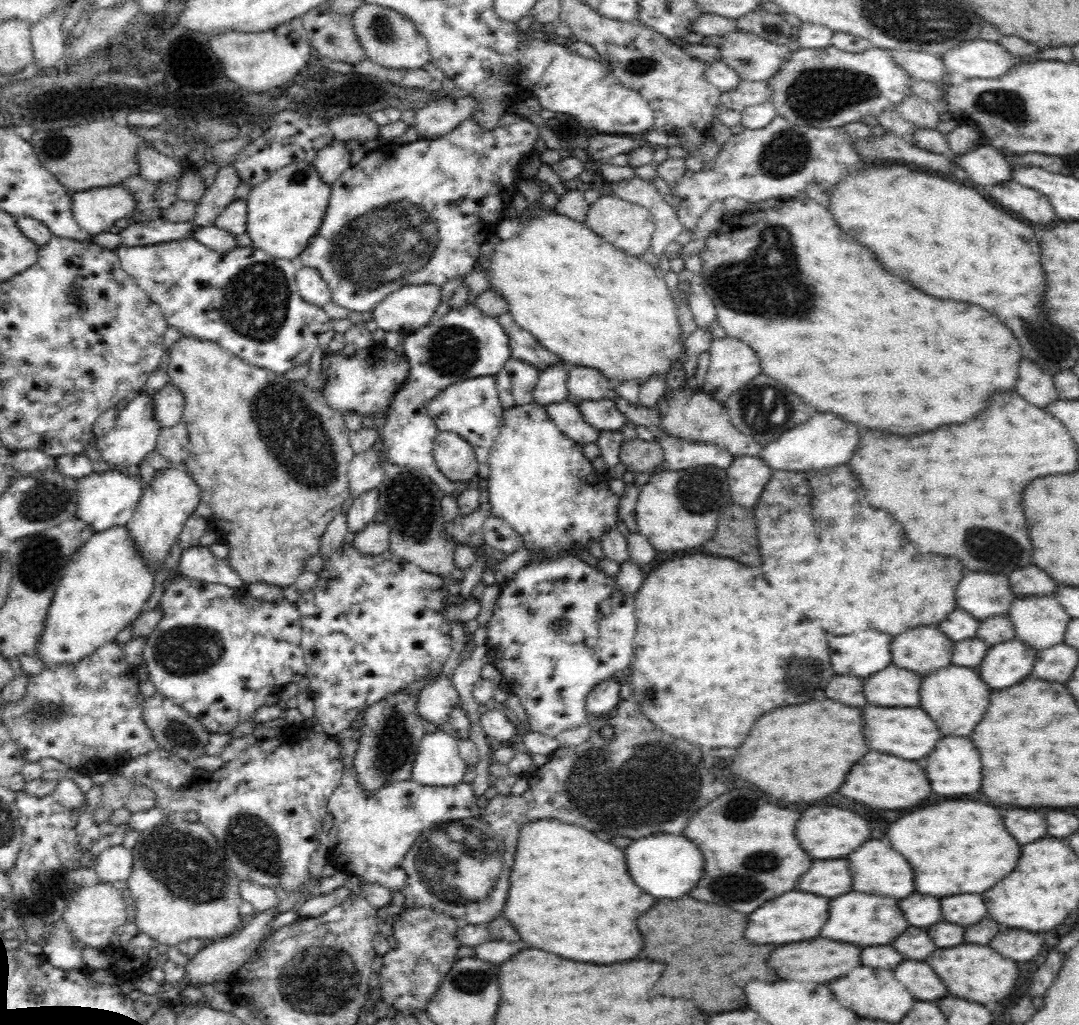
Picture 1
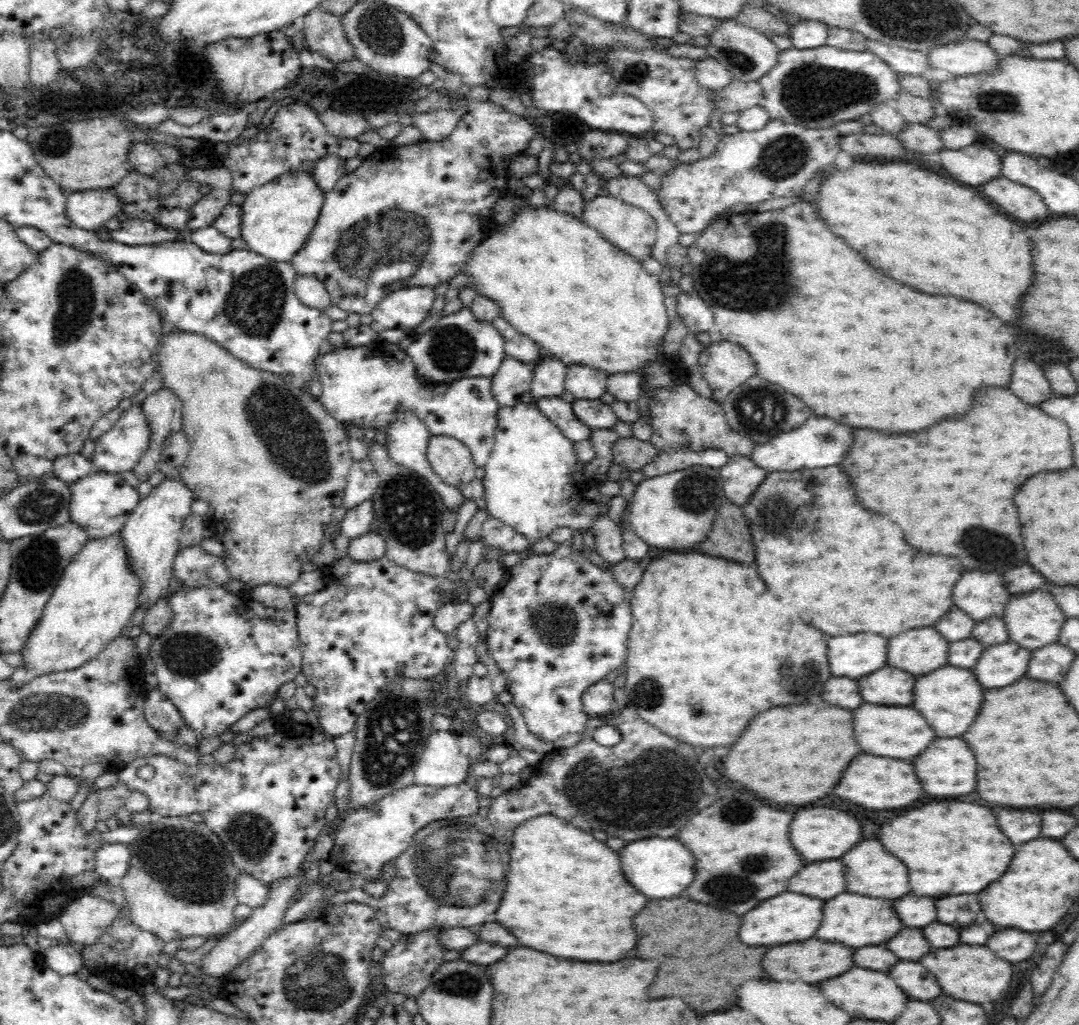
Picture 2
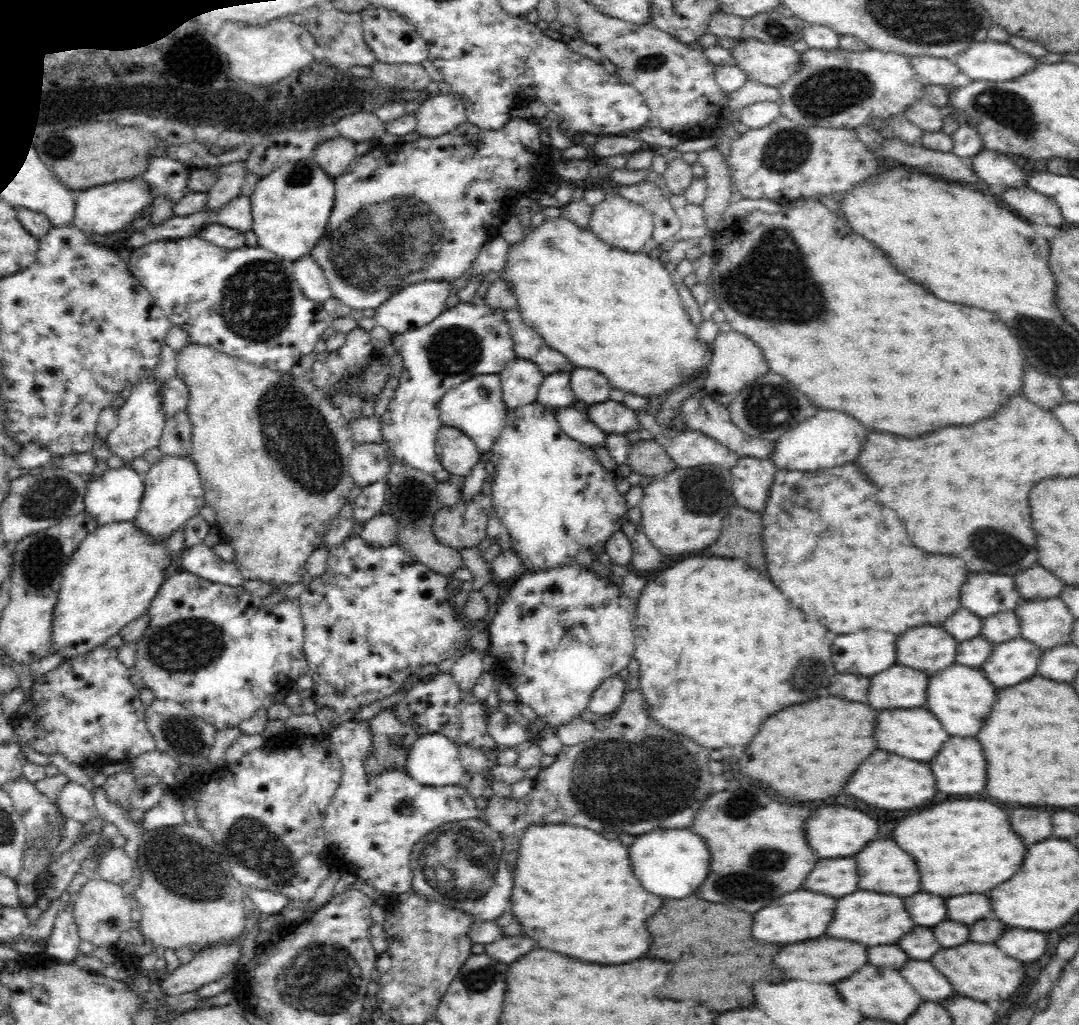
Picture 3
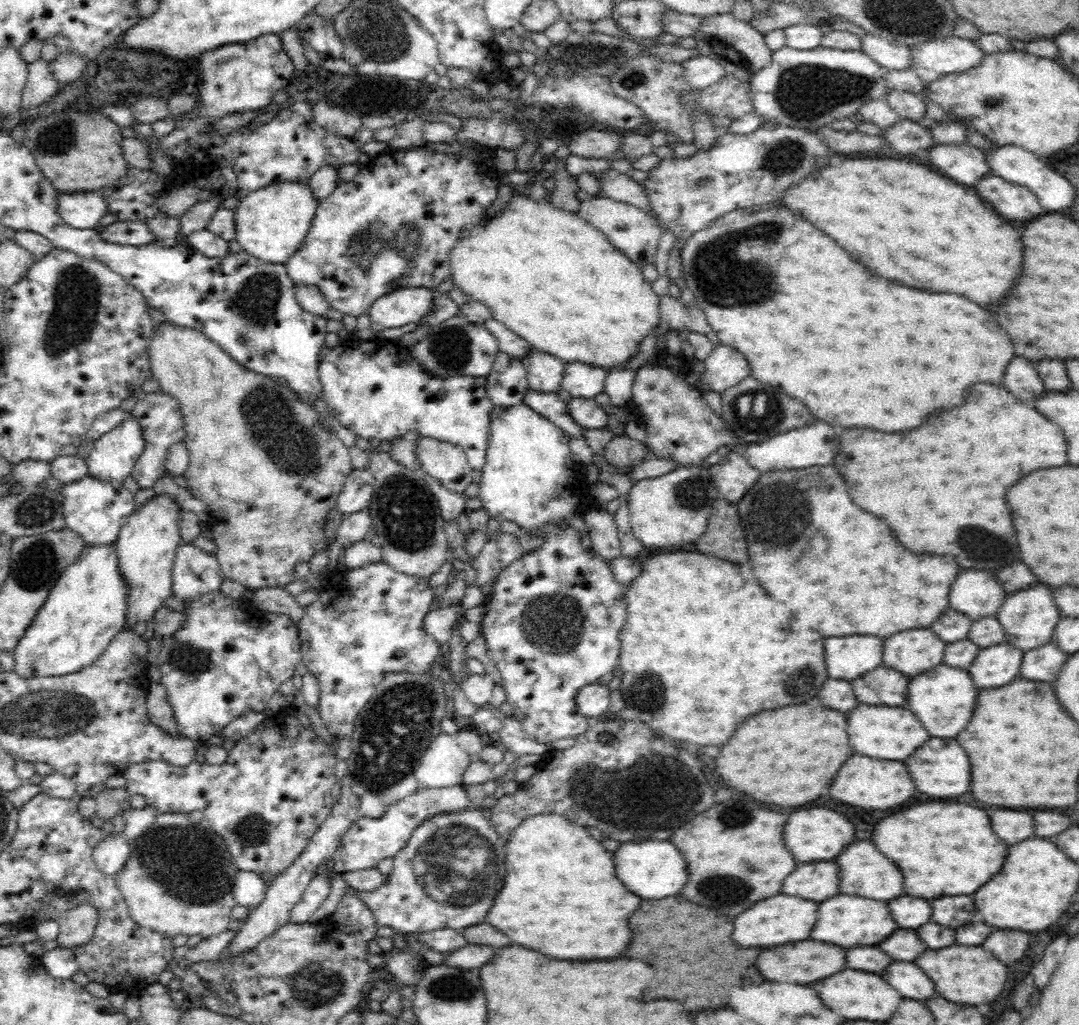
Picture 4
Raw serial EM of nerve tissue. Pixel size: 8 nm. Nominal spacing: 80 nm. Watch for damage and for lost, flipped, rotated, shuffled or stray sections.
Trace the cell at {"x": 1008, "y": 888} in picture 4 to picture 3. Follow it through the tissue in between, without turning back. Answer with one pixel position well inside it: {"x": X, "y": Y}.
{"x": 1054, "y": 882}

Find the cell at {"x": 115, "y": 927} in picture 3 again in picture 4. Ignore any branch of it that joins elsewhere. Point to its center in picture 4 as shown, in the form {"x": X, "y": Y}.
{"x": 75, "y": 927}

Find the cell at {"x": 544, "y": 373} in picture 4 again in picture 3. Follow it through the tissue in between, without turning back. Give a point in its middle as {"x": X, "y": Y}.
{"x": 554, "y": 391}

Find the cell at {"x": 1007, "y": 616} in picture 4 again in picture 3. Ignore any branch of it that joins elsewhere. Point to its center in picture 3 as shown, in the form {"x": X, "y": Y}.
{"x": 1045, "y": 623}

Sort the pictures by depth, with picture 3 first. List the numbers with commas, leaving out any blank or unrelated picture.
3, 1, 2, 4

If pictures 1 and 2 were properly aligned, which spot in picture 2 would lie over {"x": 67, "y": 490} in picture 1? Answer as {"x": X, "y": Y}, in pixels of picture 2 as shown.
{"x": 67, "y": 490}

